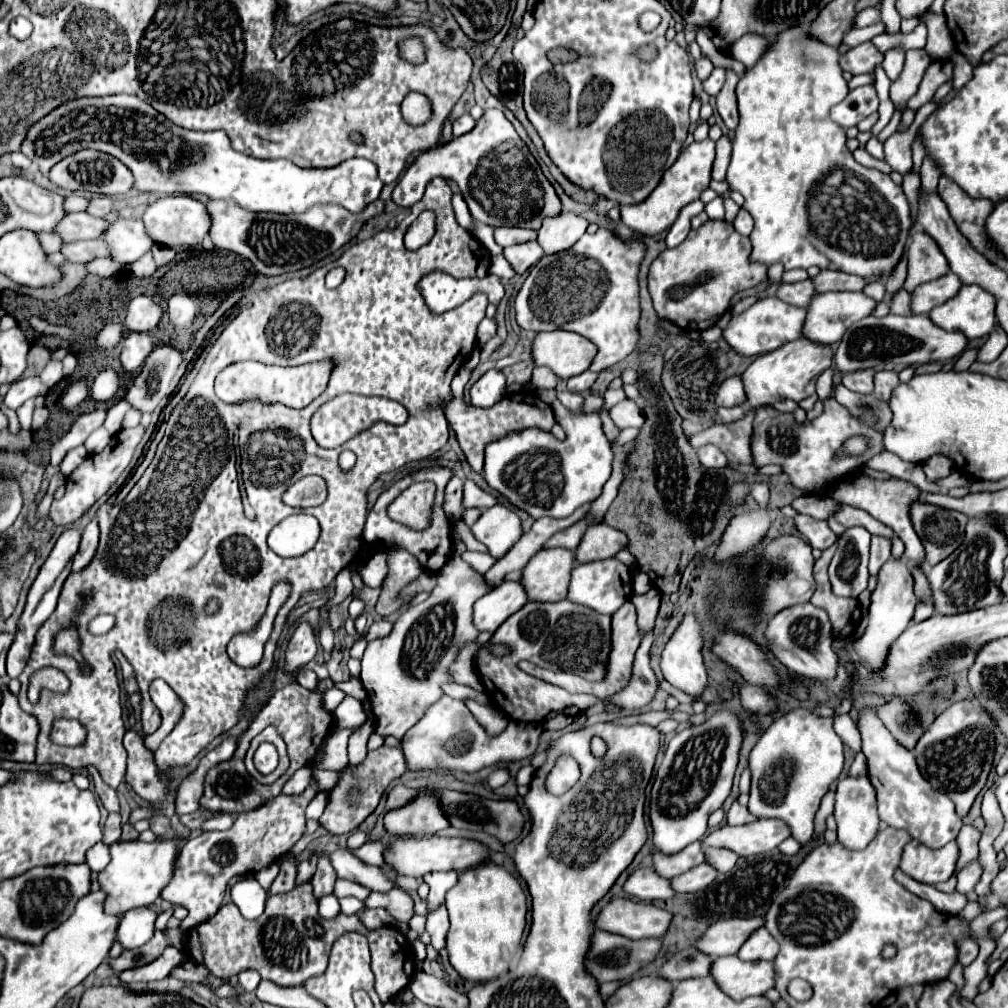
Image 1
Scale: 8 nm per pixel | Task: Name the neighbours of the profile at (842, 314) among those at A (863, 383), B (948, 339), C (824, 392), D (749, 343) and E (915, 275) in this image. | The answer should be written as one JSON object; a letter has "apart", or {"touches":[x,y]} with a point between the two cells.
{"A":"apart","B":{"touches":[851,325]},"C":"apart","D":{"touches":[803,322]},"E":"apart"}

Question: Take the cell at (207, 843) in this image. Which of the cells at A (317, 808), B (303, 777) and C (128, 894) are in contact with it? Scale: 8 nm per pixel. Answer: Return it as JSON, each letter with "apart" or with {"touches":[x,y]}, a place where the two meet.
{"A":{"touches":[308,804]},"B":{"touches":[301,791]},"C":{"touches":[173,872]}}

